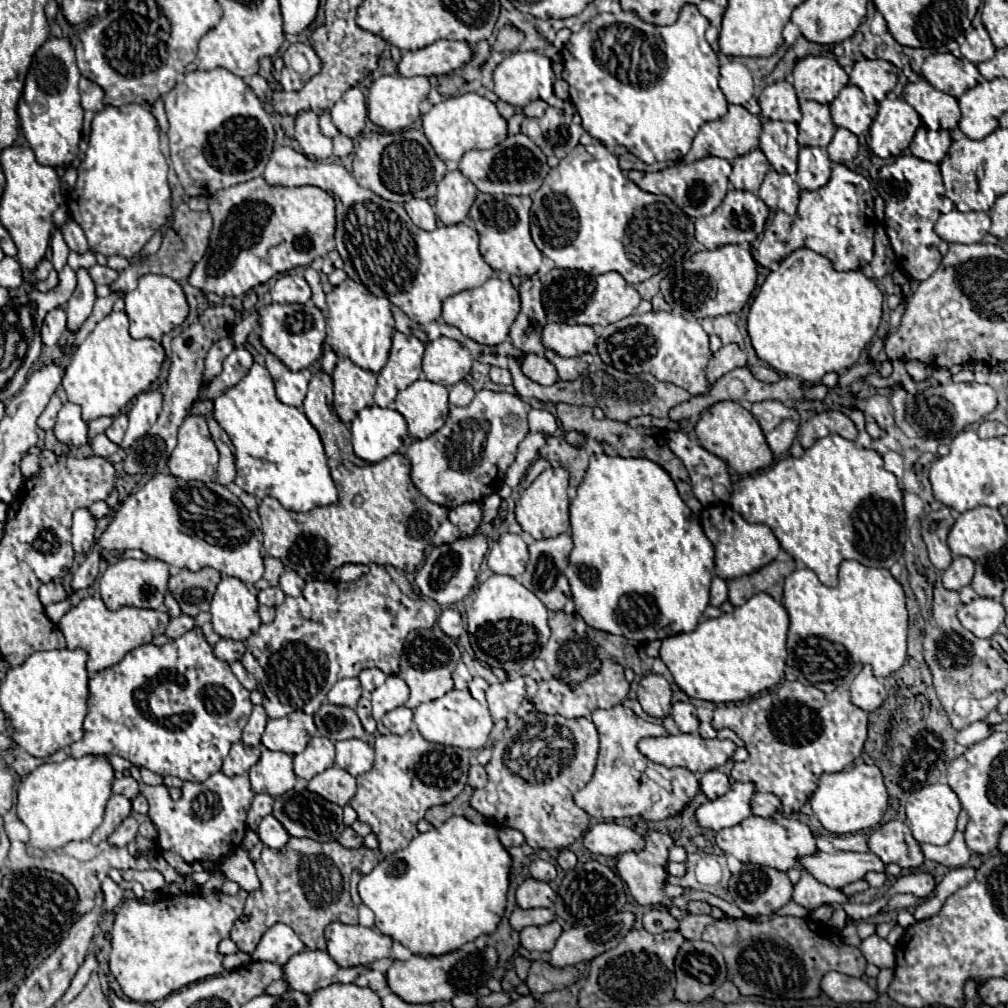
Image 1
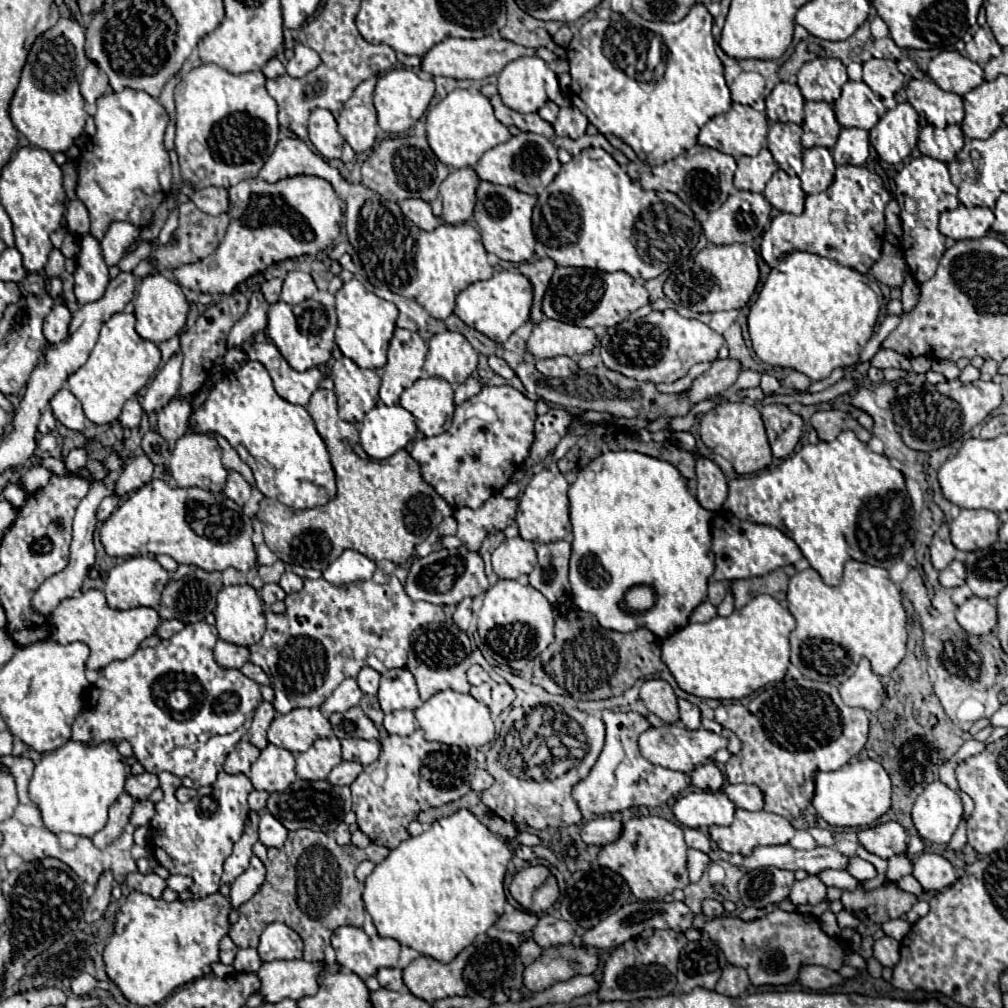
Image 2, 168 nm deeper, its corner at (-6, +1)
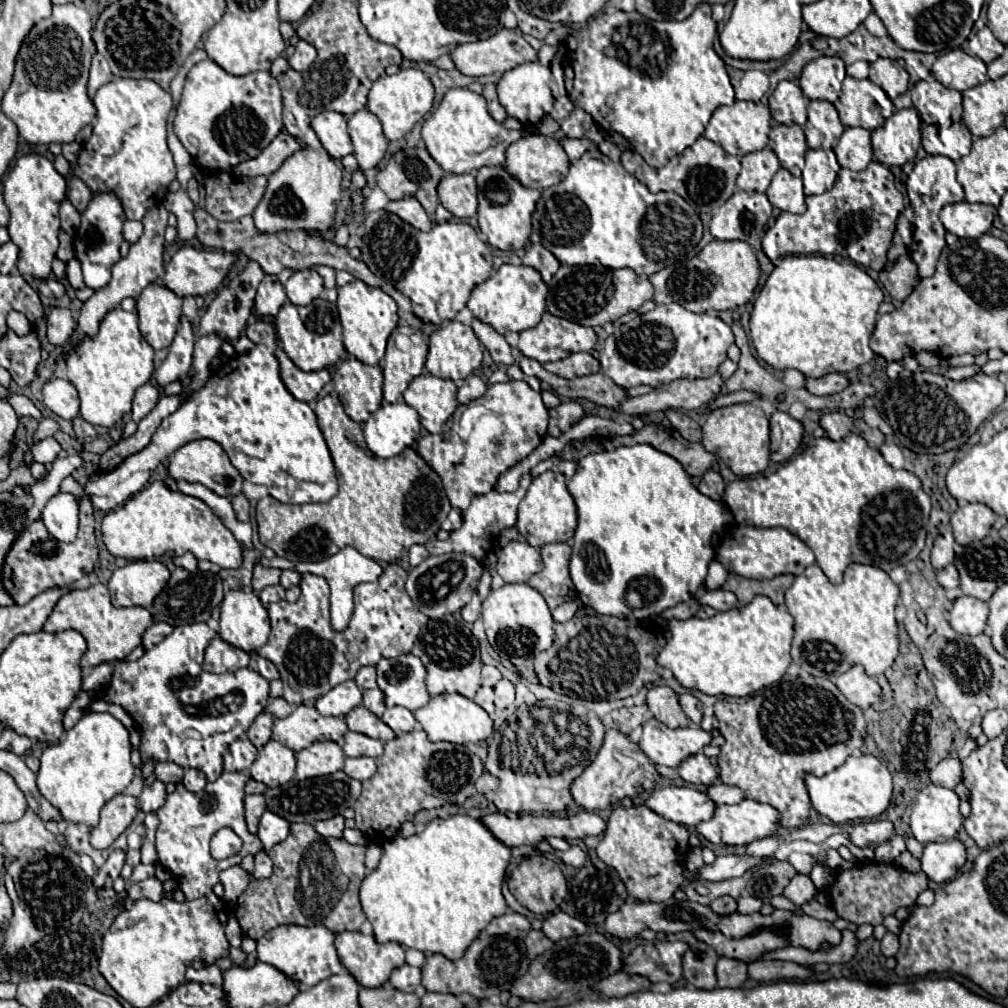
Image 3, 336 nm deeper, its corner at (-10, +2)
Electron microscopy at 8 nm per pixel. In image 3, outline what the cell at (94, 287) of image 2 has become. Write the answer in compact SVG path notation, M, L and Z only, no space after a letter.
M95 193L81 213L81 225L75 233L75 257L81 263L85 285L91 289L101 289L111 281L111 267L121 259L119 245L123 243L123 223L125 211L115 193Z

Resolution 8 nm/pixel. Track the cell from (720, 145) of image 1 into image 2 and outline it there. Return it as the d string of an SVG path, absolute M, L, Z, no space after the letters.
M733 104L729 112L711 118L698 135L698 144L715 148L723 154L729 154L735 159L741 156L757 156L767 138L767 116L763 112L753 110L751 106Z

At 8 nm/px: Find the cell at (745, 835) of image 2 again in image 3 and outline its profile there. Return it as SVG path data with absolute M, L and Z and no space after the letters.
M743 799L737 805L717 805L715 813L709 821L701 821L695 825L697 833L703 835L709 843L713 845L747 845L755 839L769 837L779 831L779 811L773 809L771 805Z

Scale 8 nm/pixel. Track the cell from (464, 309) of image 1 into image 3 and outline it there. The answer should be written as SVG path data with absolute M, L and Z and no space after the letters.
M501 265L495 275L491 275L485 283L477 285L471 293L471 299L467 307L473 311L477 319L491 325L497 333L505 335L509 331L525 331L537 325L541 321L541 315L545 313L545 297L547 297L547 285L541 279L539 271L525 265Z

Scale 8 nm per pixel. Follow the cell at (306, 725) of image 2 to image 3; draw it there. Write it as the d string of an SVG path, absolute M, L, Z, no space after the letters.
M299 705L289 717L275 719L273 739L291 751L301 751L315 741L335 741L341 745L347 729L341 717L325 717L315 705Z

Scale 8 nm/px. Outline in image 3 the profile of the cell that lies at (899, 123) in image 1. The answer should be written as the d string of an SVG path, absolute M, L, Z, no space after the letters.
M901 109L883 127L871 131L873 157L887 165L905 165L921 147L921 119L915 109Z

